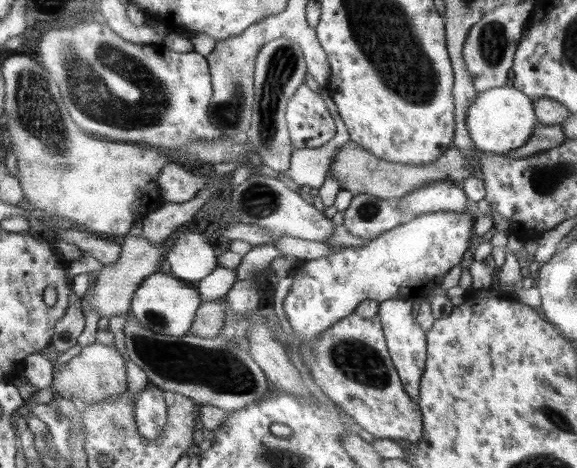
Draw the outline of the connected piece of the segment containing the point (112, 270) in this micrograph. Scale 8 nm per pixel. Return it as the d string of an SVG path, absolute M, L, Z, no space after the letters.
M126 234L121 245L120 257L116 263L104 265L95 275L96 285L93 287L90 303L92 309L97 311L102 318L116 317L116 315L127 317L131 311L131 299L138 286L154 272L158 272L160 262L165 258L162 244L153 245L143 236Z

